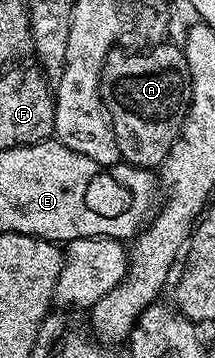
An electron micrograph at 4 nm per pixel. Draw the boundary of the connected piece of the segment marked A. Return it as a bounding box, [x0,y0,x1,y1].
[100,44,192,168]

